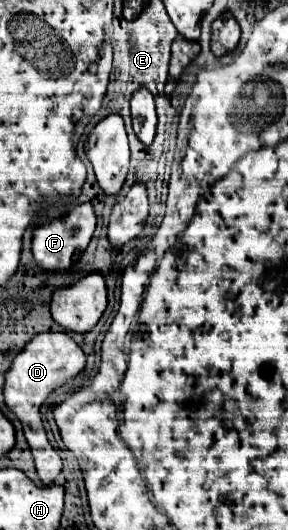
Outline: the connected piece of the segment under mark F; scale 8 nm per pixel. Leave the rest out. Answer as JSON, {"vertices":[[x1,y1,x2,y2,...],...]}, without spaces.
{"vertices":[[83,203,77,205,69,211,67,217,63,219,53,219,49,223,39,225,33,231,33,255,35,261,43,267,43,269,65,269,65,265,73,265,75,257,81,255,85,251,85,247,91,241,91,235,95,231,95,223,97,223,97,215,91,203]]}

